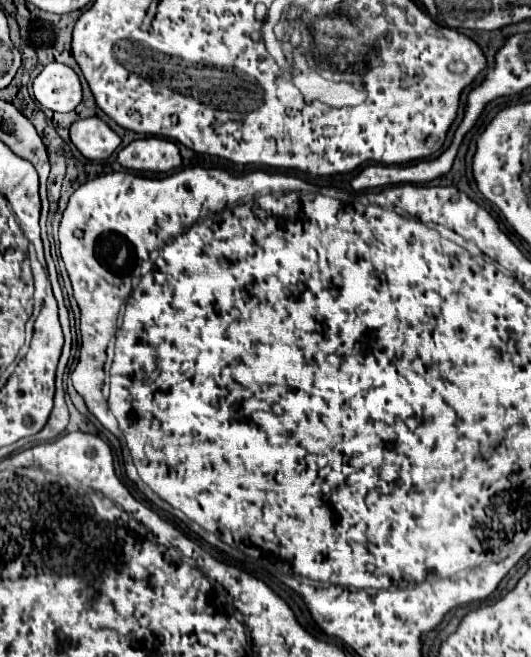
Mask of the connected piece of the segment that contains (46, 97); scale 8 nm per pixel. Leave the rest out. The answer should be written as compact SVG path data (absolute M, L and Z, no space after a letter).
M47 64L33 82L35 98L53 112L73 112L81 102L79 76L65 64Z

